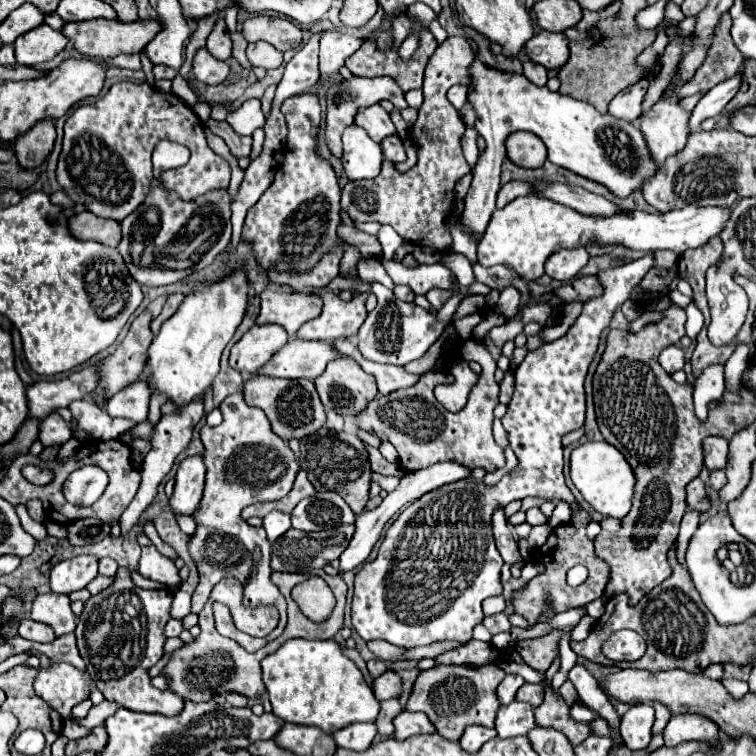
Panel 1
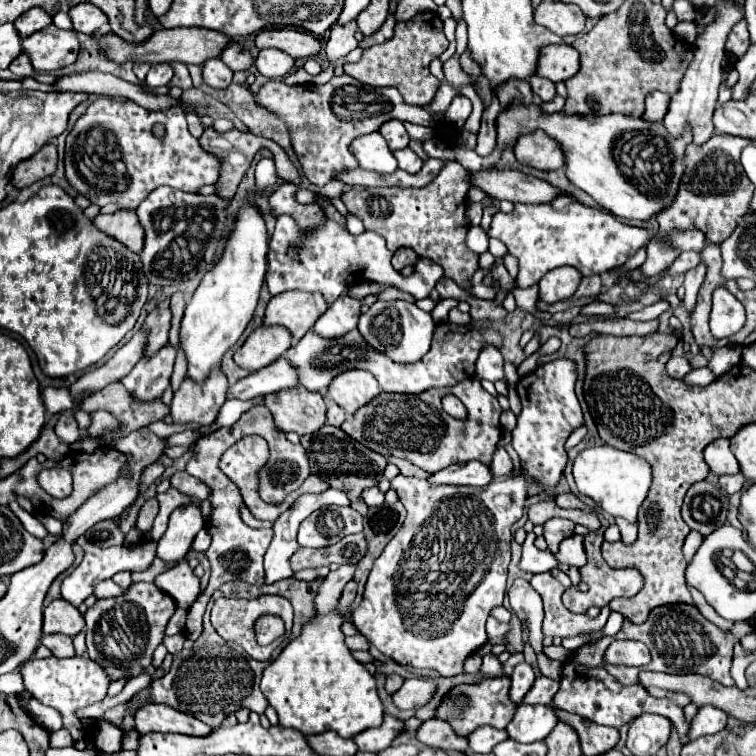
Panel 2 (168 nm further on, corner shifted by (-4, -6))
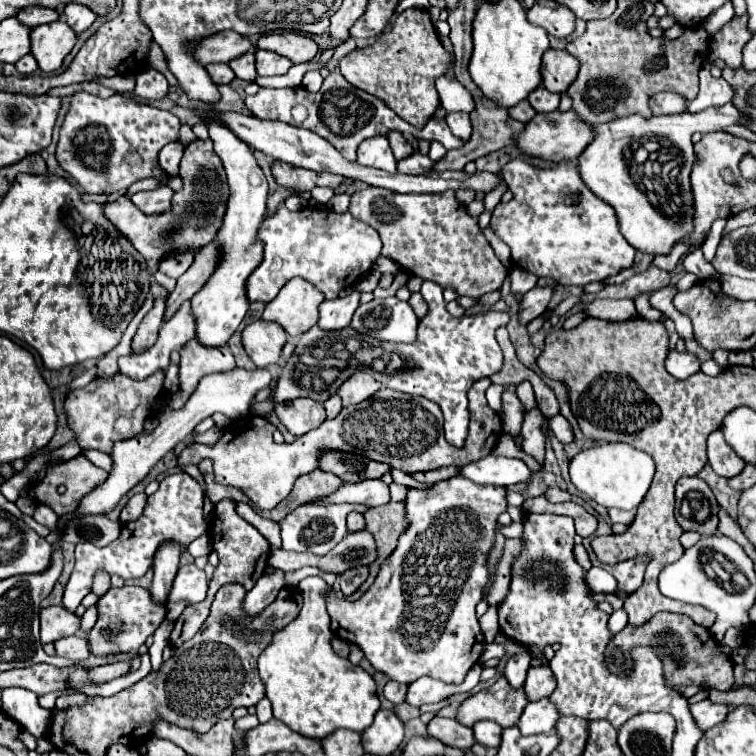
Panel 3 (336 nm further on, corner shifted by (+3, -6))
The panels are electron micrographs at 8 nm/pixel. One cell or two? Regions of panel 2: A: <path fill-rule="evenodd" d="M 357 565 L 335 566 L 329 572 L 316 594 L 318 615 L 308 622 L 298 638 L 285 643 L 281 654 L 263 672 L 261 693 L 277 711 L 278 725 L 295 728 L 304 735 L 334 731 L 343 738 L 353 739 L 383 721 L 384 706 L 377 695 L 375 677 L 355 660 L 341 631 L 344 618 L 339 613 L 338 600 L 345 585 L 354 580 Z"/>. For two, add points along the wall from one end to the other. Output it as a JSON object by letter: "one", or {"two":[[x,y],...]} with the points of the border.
{"A":"one"}

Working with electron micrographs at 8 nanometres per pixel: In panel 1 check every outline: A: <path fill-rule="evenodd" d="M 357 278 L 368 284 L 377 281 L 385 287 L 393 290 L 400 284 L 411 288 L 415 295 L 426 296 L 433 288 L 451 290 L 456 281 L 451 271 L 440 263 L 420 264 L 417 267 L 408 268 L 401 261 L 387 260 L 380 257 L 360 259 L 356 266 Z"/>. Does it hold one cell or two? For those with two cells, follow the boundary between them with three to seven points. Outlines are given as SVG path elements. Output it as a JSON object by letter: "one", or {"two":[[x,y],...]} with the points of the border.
{"A":{"two":[[378,258],[384,271],[396,284]]}}

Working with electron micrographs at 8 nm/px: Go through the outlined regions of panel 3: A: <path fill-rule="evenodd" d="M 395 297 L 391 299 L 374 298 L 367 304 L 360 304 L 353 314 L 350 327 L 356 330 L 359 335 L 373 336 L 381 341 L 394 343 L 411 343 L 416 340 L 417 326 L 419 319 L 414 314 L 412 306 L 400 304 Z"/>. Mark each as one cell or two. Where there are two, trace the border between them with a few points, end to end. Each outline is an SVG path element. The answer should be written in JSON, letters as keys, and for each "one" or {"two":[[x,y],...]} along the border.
{"A":"one"}

